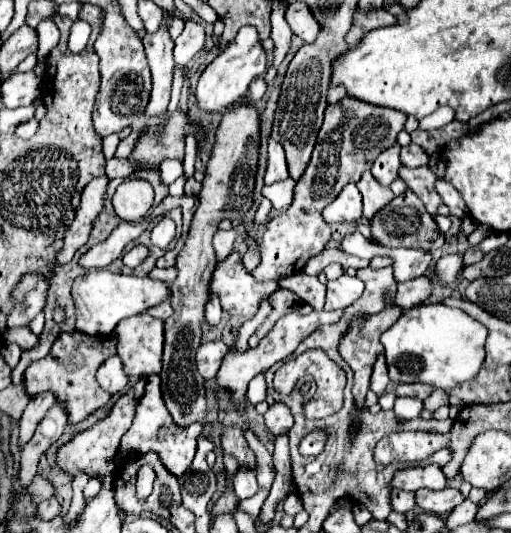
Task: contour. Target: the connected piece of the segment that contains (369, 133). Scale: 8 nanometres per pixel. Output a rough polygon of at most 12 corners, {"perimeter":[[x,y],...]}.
{"perimeter":[[326,107],[294,203],[266,223],[256,281],[326,249],[322,211],[396,143],[406,115]]}

